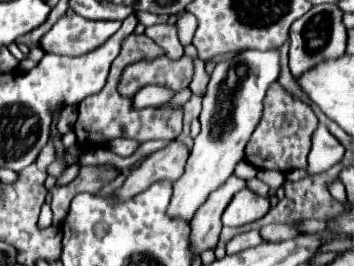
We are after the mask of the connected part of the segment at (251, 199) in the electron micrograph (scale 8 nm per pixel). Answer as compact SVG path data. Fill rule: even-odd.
M244 188L238 194L234 194L232 202L226 206L226 210L222 214L222 222L224 222L224 226L238 228L238 226L264 218L268 214L268 210L270 210L268 198L262 198L262 196L254 194L252 190Z

